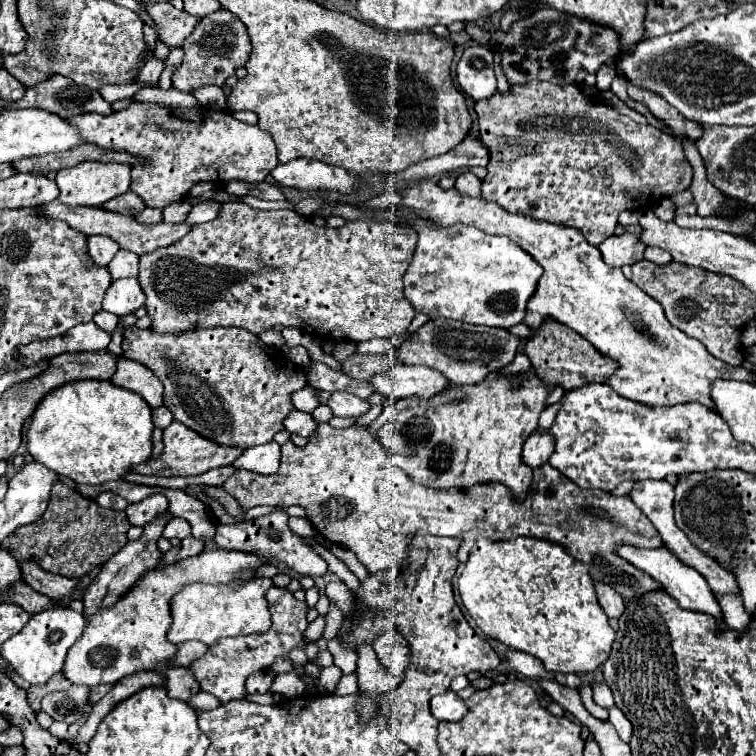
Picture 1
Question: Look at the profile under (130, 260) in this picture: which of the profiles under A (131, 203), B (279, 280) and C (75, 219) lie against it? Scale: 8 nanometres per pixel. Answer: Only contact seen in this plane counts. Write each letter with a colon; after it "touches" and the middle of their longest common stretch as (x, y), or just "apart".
A: apart
B: touches (138, 266)
C: touches (130, 251)

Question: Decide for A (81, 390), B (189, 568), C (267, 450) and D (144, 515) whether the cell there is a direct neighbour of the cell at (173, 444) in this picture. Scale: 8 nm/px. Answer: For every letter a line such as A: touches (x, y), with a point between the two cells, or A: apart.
A: touches (140, 463)
B: apart
C: touches (238, 458)
D: apart

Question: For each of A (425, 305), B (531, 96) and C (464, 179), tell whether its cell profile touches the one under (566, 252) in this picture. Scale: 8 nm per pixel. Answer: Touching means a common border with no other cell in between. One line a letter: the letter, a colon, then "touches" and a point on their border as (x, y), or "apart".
A: touches (501, 236)
B: touches (540, 220)
C: touches (465, 193)

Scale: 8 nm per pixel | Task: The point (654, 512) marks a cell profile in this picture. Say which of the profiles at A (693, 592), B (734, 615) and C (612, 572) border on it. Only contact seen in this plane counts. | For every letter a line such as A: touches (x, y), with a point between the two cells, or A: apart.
A: touches (692, 567)
B: touches (729, 594)
C: touches (647, 518)

